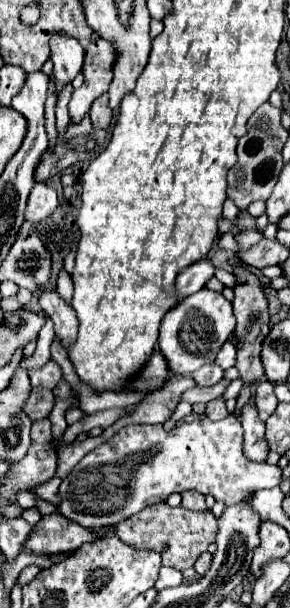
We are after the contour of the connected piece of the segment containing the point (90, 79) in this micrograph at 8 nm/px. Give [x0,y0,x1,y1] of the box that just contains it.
[70,39,116,123]

